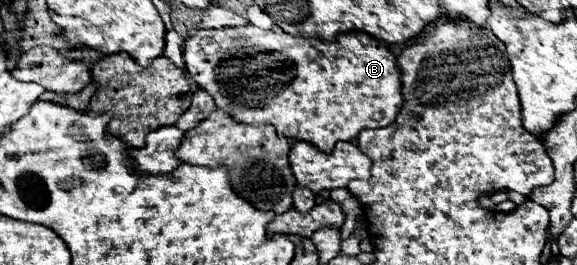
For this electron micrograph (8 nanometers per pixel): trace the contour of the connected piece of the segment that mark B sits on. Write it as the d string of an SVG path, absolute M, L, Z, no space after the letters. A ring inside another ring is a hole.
M253 24L221 30L195 30L193 36L185 40L183 58L195 84L211 94L215 106L227 112L233 120L251 126L271 124L279 136L309 142L325 154L329 154L339 140L353 142L365 128L385 128L395 120L403 104L395 56L383 42L363 32L347 32L339 34L333 42L323 42L315 38L287 36L279 26L273 26L269 32L263 32ZM283 66L293 66L293 70L287 74Z

